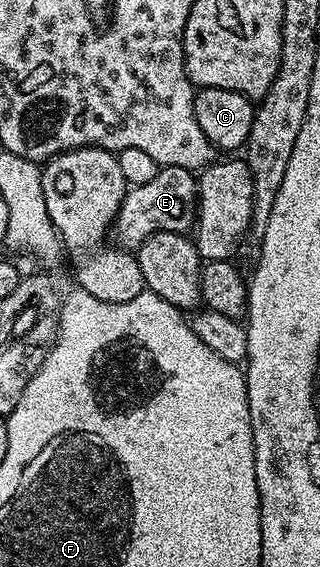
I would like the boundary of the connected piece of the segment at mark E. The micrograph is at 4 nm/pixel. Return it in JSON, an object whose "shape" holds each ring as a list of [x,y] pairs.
{"shape":[[[165,166],[157,169],[151,180],[138,184],[127,191],[112,225],[112,240],[123,250],[136,250],[154,232],[189,233],[196,223],[196,176],[189,168]]]}

